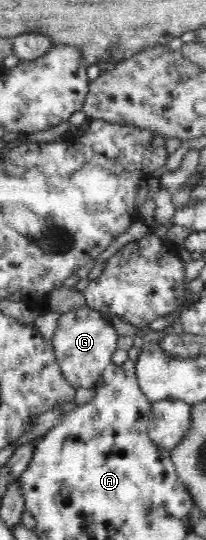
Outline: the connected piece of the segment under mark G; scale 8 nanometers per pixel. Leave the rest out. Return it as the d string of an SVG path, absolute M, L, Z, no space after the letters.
M89 305L60 313L58 325L50 339L54 356L61 368L63 378L75 388L95 389L101 381L101 374L112 364L113 354L118 349L119 334L109 321L107 314Z

